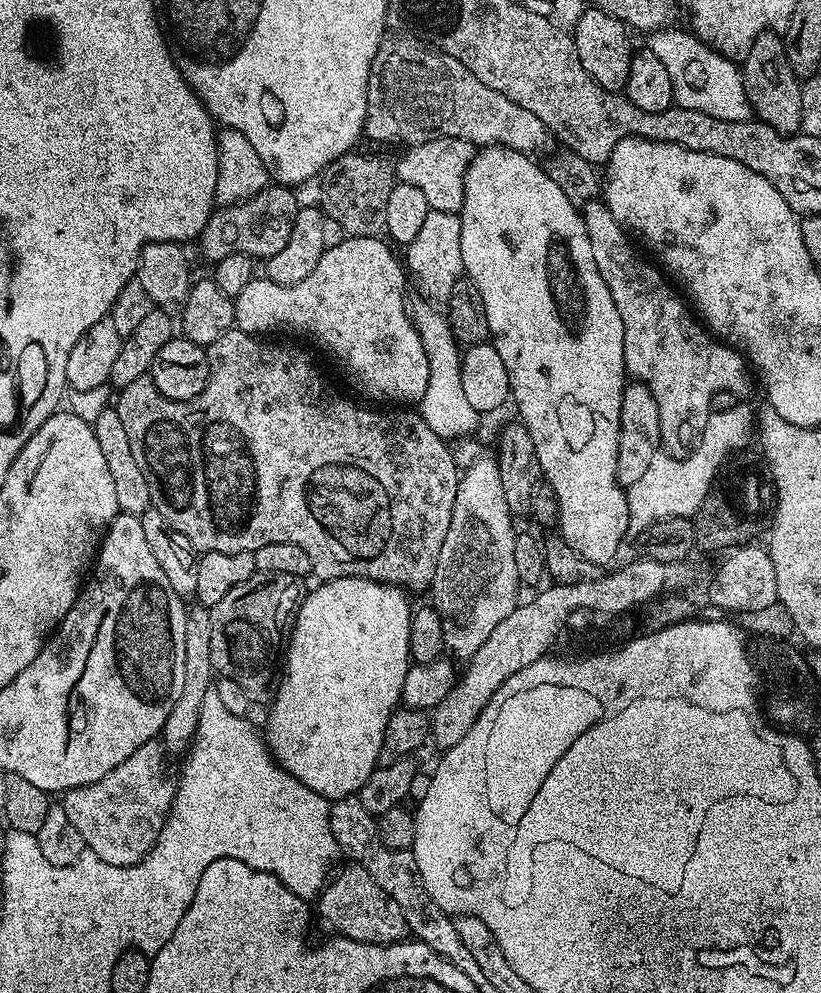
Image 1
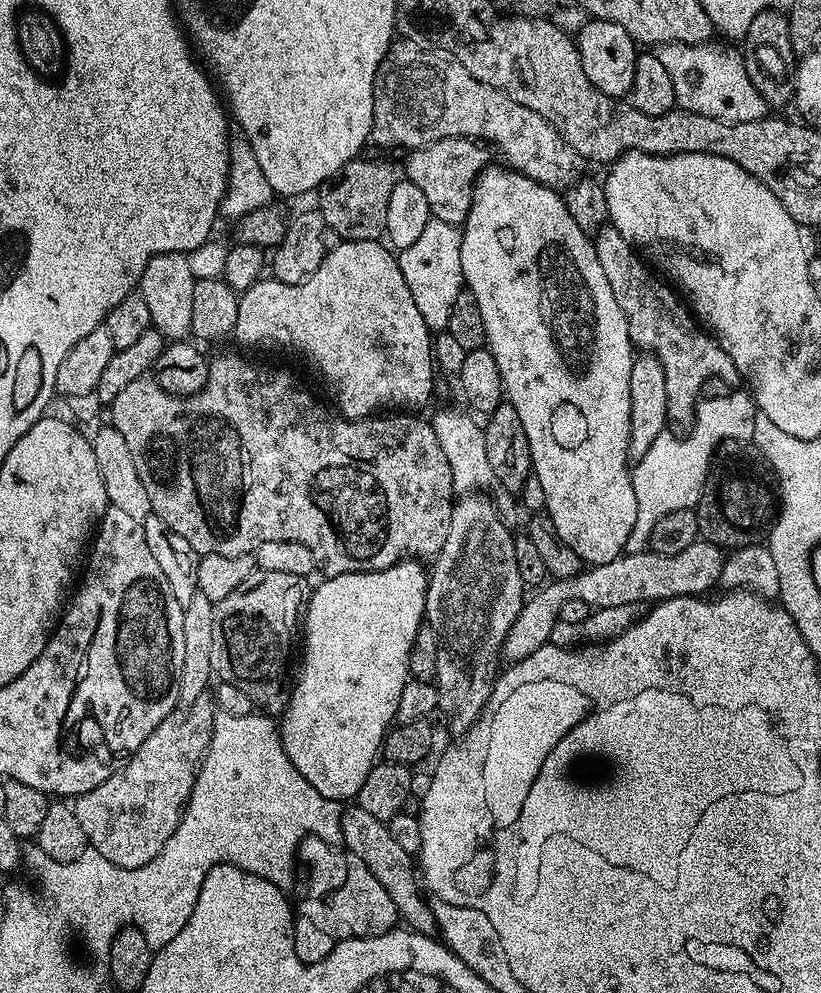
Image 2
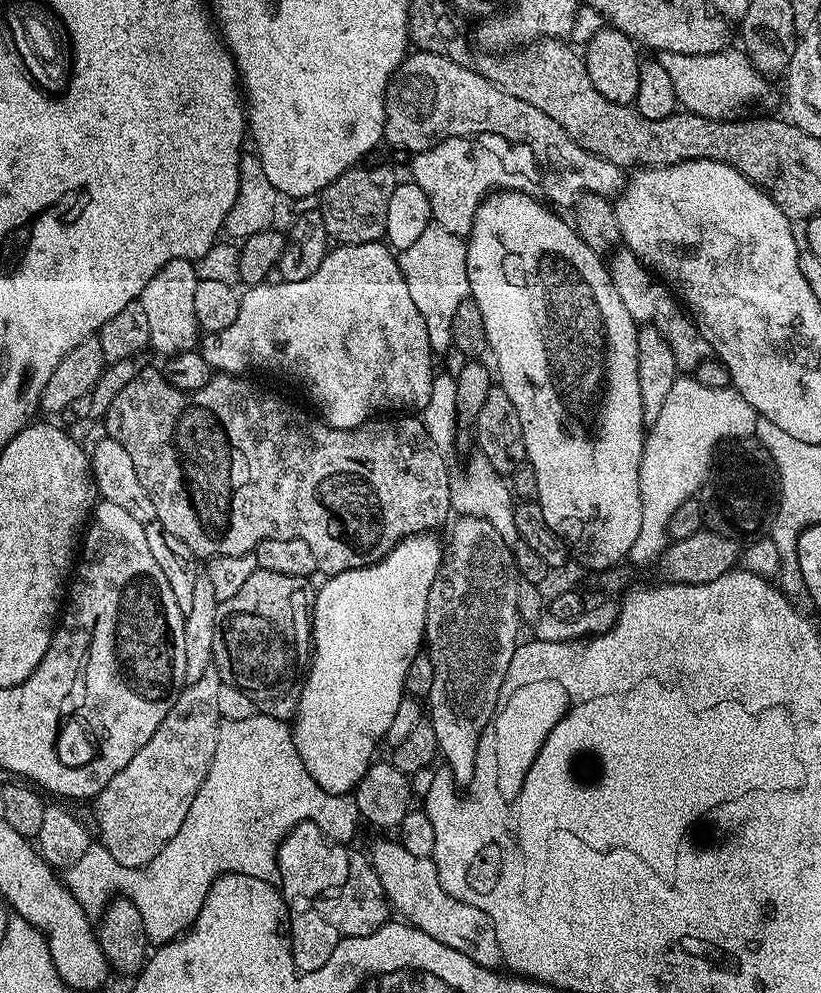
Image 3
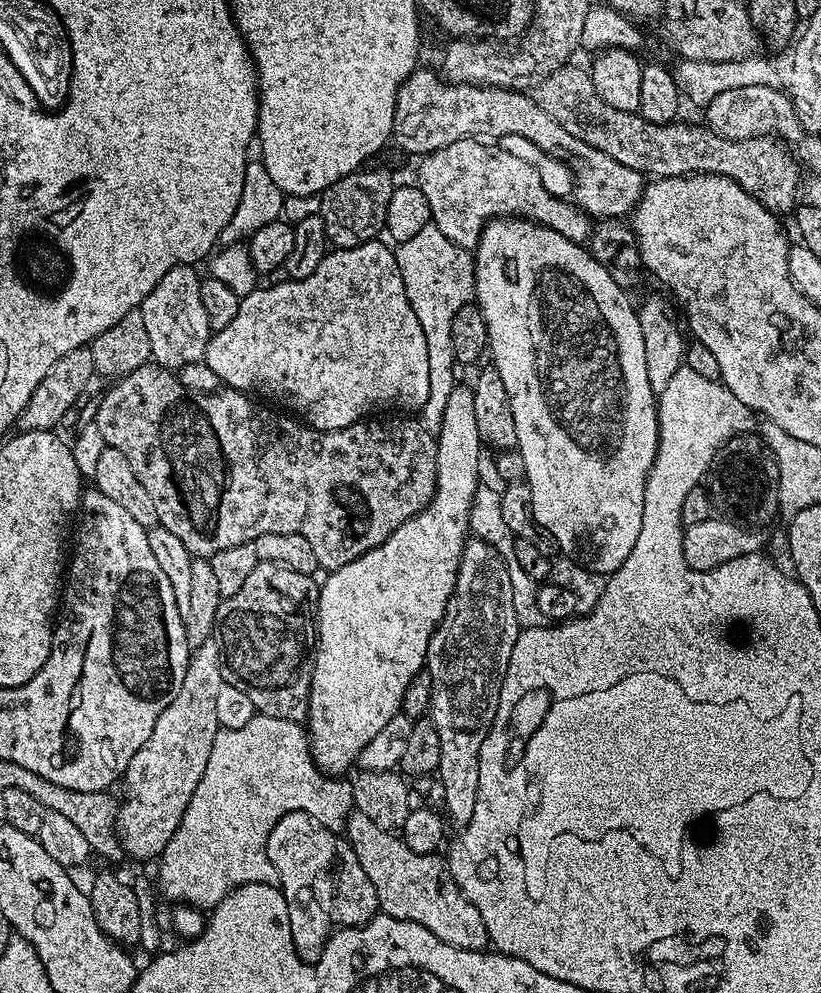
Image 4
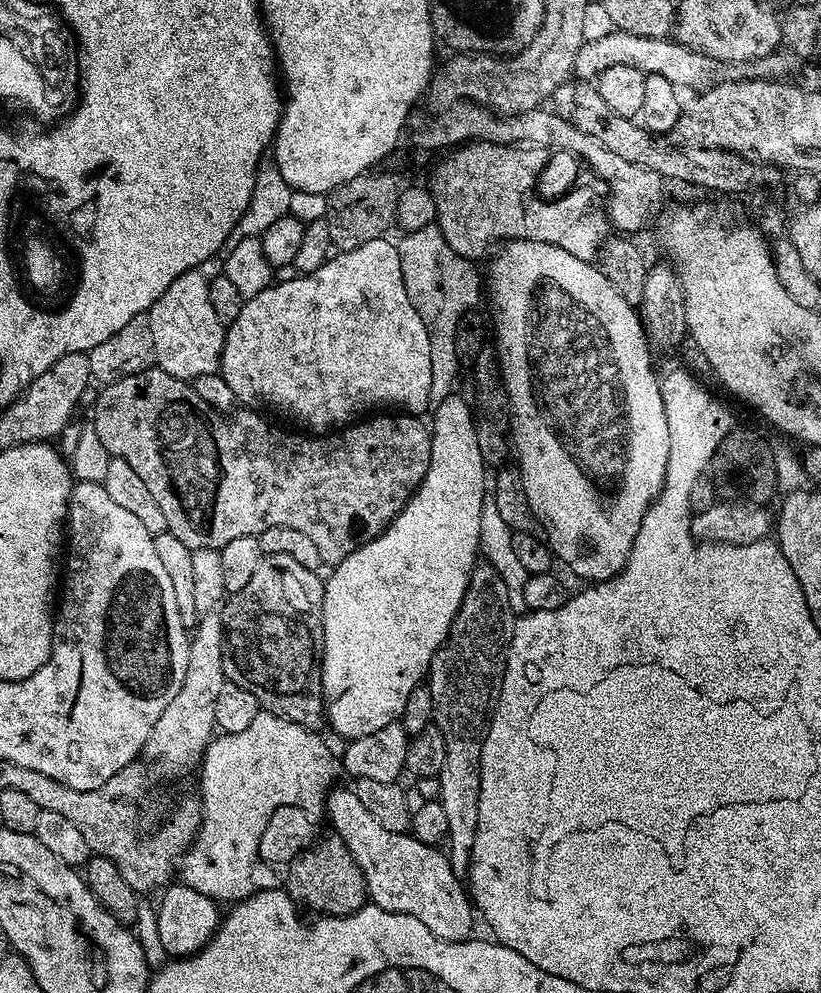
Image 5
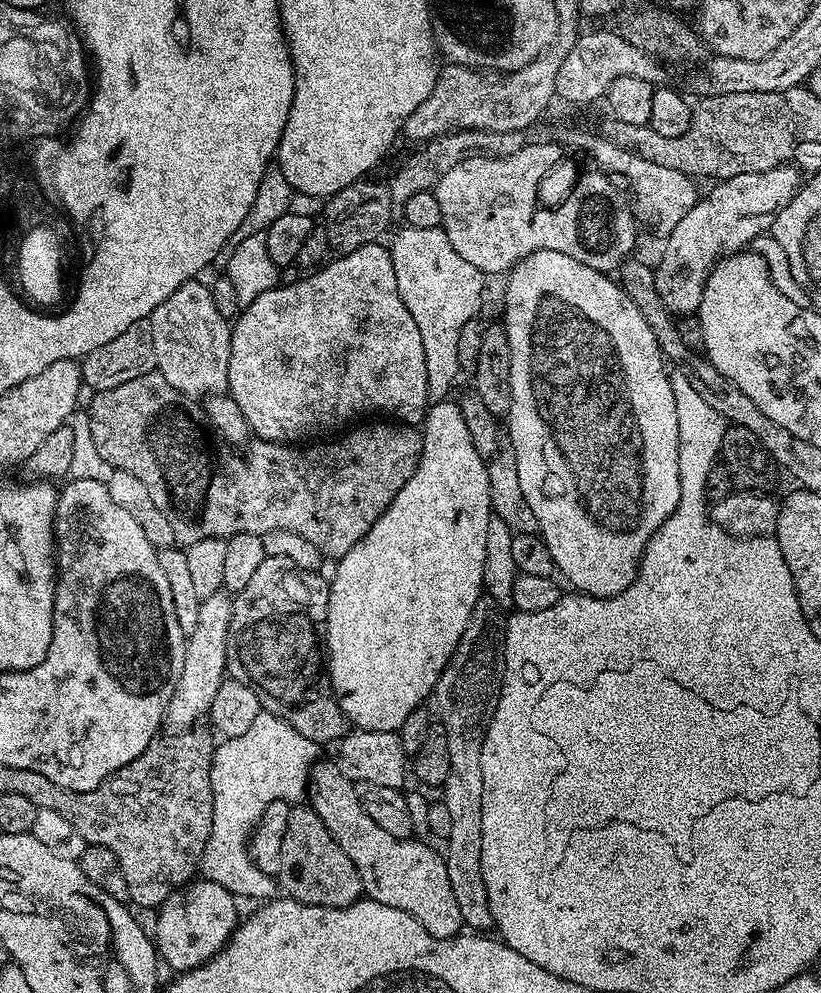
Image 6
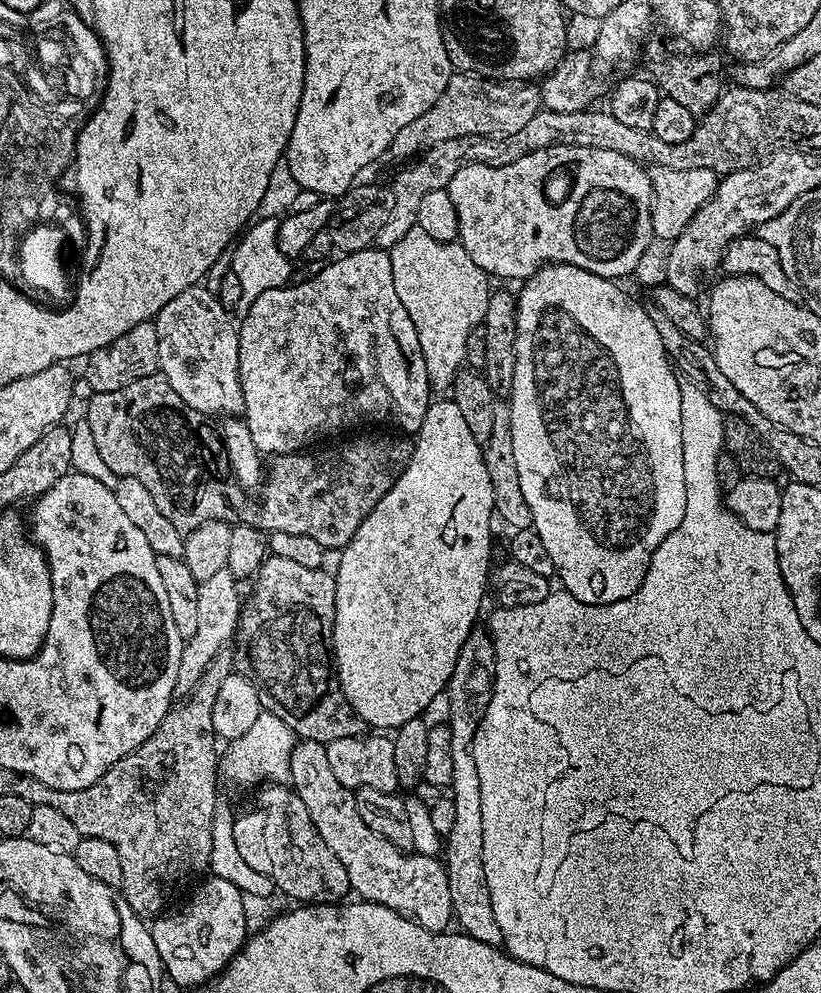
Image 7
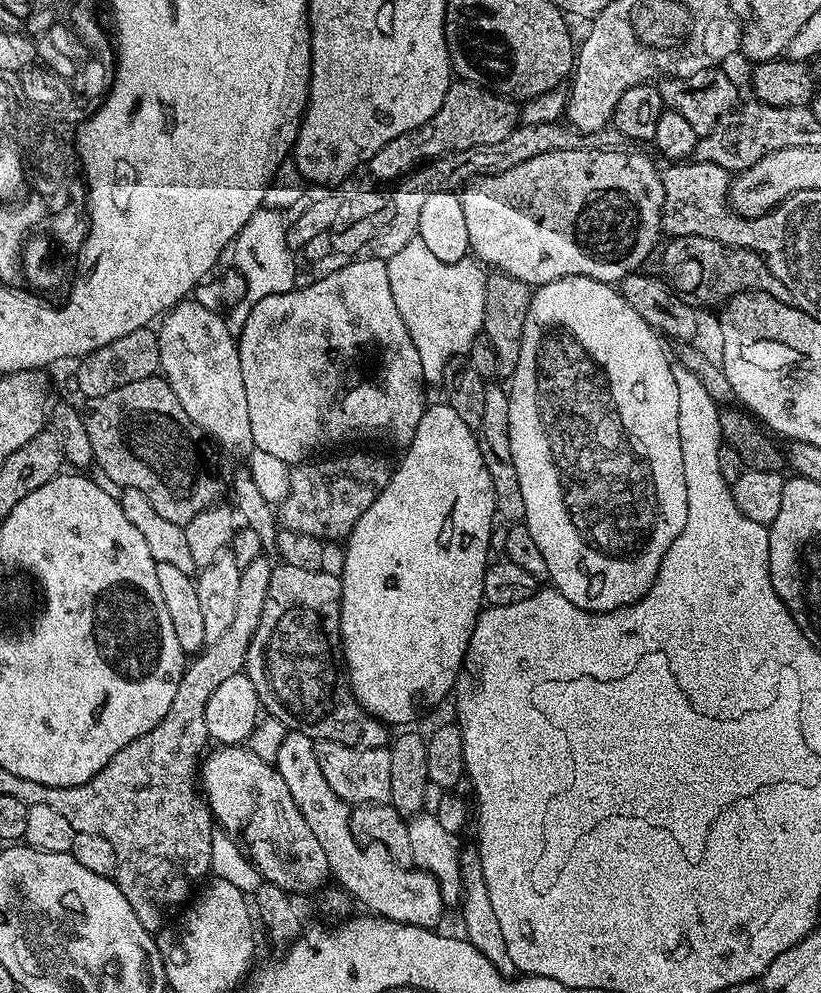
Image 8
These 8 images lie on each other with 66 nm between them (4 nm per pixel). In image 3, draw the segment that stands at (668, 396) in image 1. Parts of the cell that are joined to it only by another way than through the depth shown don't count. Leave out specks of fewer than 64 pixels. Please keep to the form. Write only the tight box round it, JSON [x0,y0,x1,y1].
[608,246,713,369]

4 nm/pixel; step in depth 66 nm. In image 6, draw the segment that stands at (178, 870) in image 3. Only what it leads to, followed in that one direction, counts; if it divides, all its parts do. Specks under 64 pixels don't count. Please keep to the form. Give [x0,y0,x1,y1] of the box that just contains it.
[199,710,321,902]

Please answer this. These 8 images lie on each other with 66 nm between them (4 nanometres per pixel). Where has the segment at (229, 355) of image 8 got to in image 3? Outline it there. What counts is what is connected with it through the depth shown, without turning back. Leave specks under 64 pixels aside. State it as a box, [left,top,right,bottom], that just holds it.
[140,260,202,358]

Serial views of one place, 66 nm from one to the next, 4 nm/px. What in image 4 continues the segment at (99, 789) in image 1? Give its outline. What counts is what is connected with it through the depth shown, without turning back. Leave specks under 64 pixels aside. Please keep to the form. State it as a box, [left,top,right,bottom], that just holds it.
[116,638,223,861]

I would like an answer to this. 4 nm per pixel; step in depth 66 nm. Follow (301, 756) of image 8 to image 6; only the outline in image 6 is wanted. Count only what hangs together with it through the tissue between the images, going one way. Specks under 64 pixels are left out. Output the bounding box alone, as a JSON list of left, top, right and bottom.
[310,758,465,940]

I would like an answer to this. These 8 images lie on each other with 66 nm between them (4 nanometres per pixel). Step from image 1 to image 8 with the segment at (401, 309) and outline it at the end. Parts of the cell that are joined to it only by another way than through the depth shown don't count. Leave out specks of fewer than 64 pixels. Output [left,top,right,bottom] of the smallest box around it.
[238,258,426,466]

